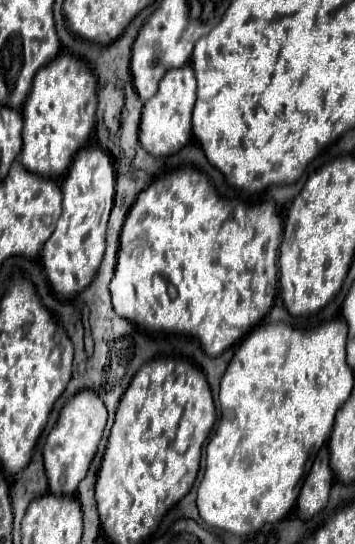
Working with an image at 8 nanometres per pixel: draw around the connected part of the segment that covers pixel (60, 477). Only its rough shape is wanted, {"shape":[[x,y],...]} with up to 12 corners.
{"shape":[[96,393],[64,405],[44,445],[52,495],[76,495],[98,451]]}

